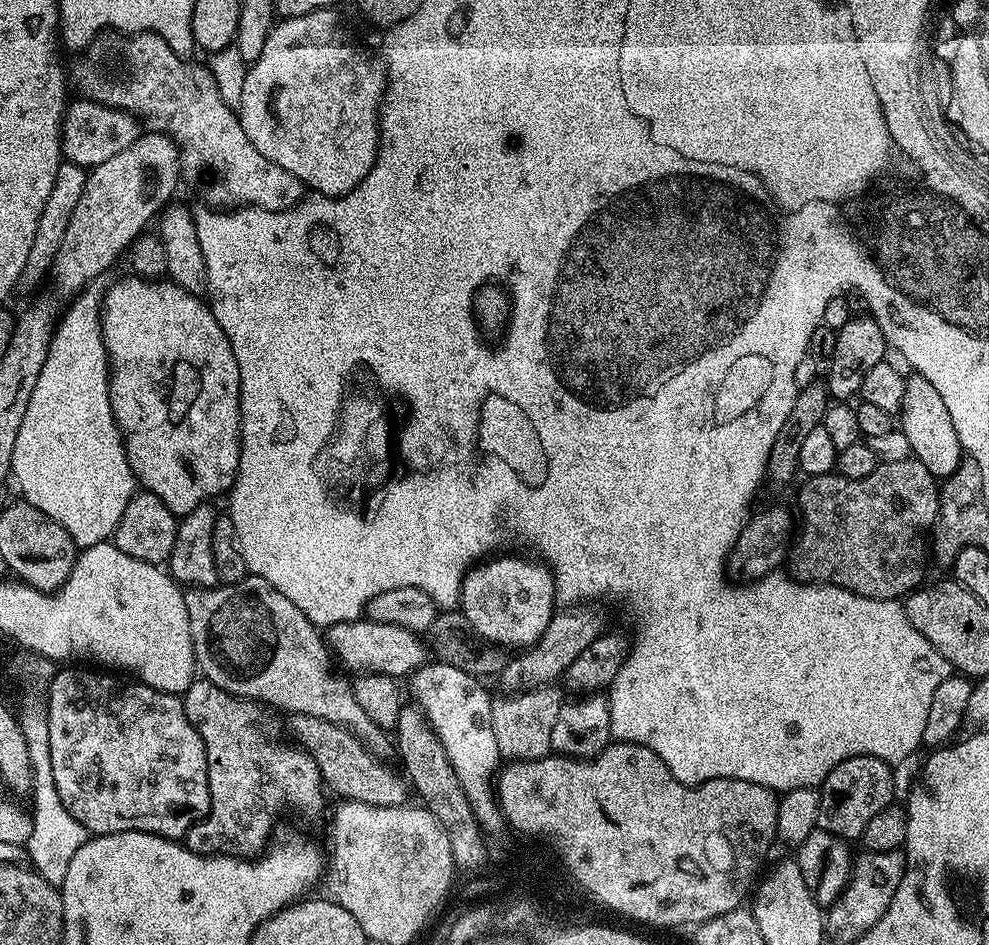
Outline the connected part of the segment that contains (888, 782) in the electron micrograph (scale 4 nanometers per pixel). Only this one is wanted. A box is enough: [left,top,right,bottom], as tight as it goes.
[818,756,894,841]

